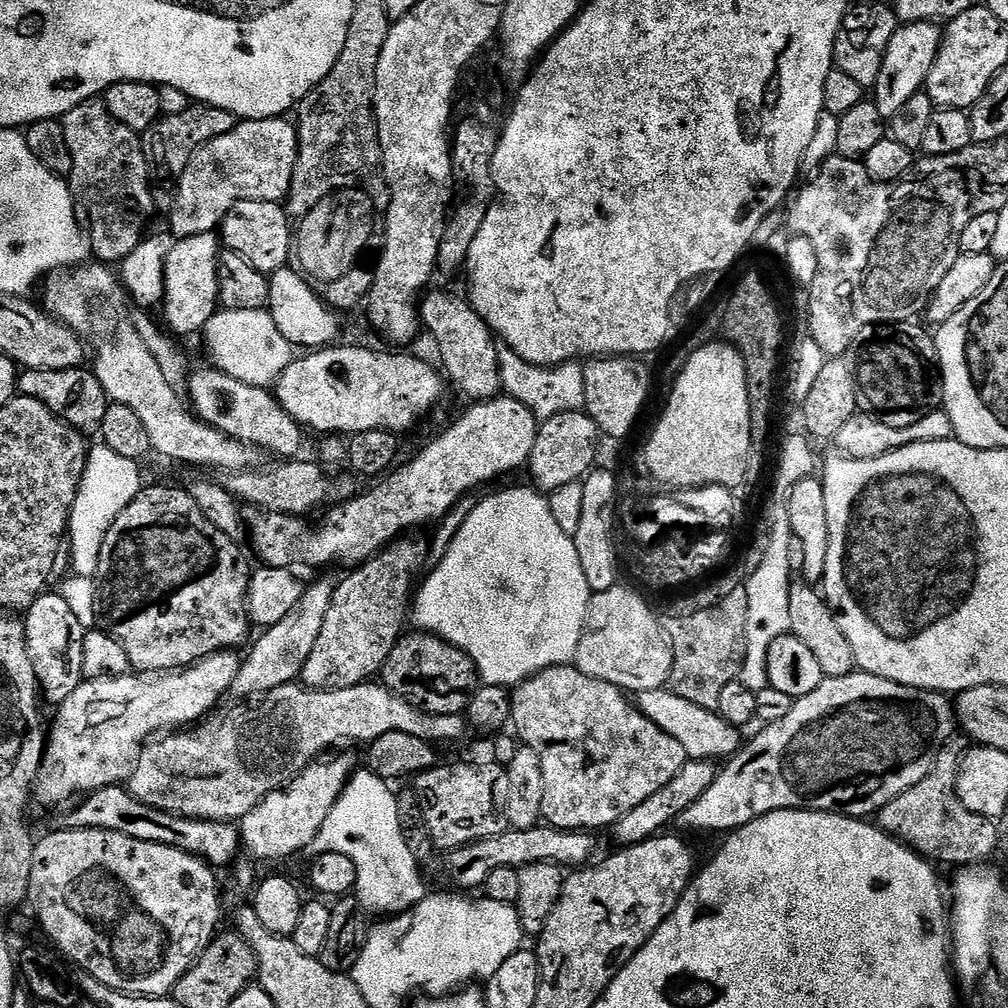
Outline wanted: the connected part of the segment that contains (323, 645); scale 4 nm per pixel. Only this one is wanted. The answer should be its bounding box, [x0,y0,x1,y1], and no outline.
[300,538,426,692]

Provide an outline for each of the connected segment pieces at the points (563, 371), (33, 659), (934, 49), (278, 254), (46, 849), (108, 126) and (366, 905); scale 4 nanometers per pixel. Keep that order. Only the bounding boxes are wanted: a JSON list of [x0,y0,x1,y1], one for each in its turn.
[[498,347,586,422],[23,591,86,706],[874,20,941,118],[222,200,294,273],[27,828,220,996],[62,98,156,266],[305,769,428,916]]

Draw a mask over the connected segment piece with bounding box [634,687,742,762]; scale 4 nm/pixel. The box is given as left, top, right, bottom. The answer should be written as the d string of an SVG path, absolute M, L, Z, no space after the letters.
M667 687L639 693L635 697L634 704L643 716L654 726L658 726L658 730L670 734L670 738L674 738L674 742L682 746L682 750L690 760L724 762L735 756L742 747L741 729L726 723L713 709L702 708L692 702L686 702L685 698L678 698L678 694L674 694Z

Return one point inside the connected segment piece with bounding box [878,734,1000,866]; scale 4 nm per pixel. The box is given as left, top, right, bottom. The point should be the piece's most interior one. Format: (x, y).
(928, 818)

